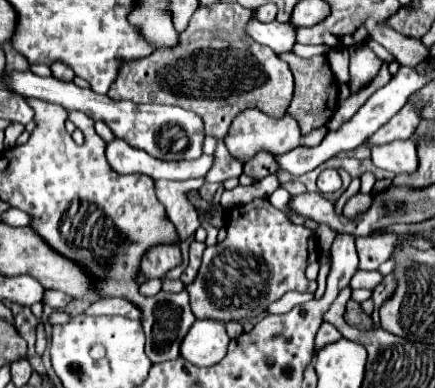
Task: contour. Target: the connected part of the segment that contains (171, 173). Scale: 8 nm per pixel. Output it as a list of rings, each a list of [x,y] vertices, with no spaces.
[[[114,139],[106,145],[106,159],[110,167],[120,175],[142,173],[142,175],[150,175],[152,179],[174,179],[174,181],[204,177],[214,165],[214,155],[202,155],[200,159],[194,161],[166,163],[162,159],[154,159],[146,155],[146,151],[138,151],[130,147],[122,139]]]

